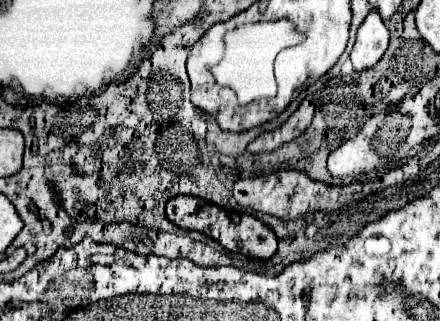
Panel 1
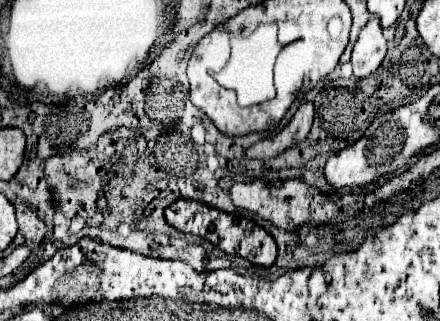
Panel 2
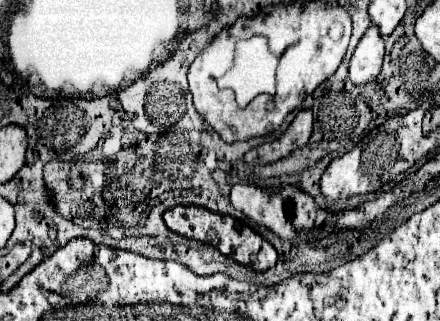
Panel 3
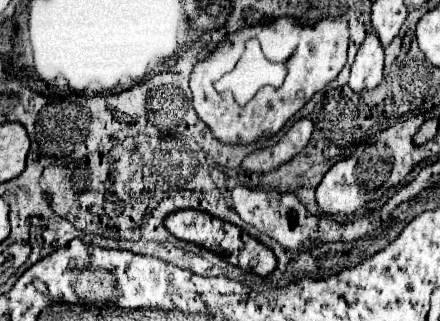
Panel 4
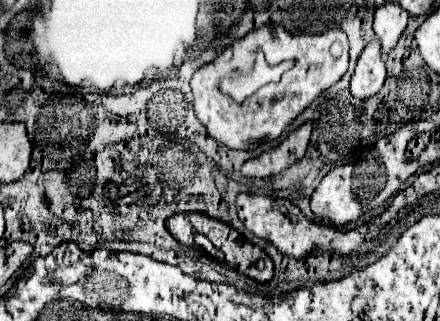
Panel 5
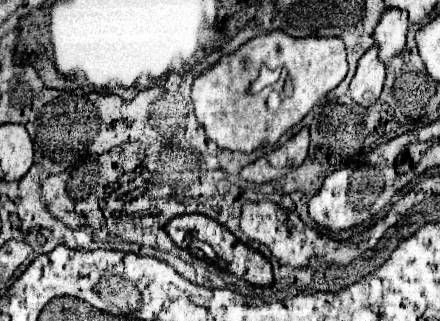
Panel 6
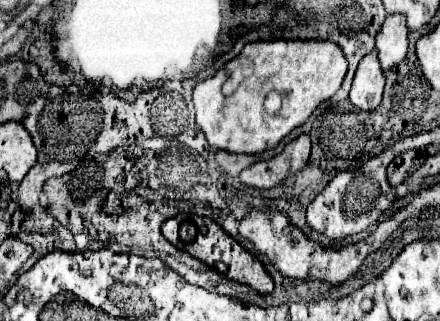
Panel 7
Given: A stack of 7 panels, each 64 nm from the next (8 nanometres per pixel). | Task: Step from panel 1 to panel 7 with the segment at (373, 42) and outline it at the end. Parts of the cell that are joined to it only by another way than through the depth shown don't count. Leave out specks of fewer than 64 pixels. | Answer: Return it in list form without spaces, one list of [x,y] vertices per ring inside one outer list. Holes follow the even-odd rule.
[[[376,50],[366,54],[356,70],[350,88],[350,102],[360,110],[374,110],[382,100],[384,90],[384,72],[378,64]]]

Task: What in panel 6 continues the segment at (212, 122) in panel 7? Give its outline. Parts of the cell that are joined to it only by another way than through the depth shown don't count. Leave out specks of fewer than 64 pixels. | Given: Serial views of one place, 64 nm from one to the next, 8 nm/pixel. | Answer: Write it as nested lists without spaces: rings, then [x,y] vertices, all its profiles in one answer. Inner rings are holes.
[[[280,30],[258,34],[194,78],[192,102],[196,108],[196,120],[204,126],[208,138],[220,148],[252,152],[262,144],[278,142],[286,130],[308,114],[316,100],[326,96],[344,80],[346,72],[346,46],[340,38],[292,38]],[[260,64],[276,68],[282,66],[282,76],[276,84],[264,88],[262,92],[248,94],[248,80],[242,80],[242,68]],[[270,92],[278,92],[282,96],[282,104],[276,112],[266,108]]]

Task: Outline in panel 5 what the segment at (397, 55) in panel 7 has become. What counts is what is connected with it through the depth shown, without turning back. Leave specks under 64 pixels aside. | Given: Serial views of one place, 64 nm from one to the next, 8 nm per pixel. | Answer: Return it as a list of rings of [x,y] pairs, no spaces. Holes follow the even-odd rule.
[[[386,2],[380,8],[376,8],[374,32],[382,42],[382,52],[390,52],[396,46],[406,28],[406,22],[408,22],[408,12],[404,12],[400,4]]]

